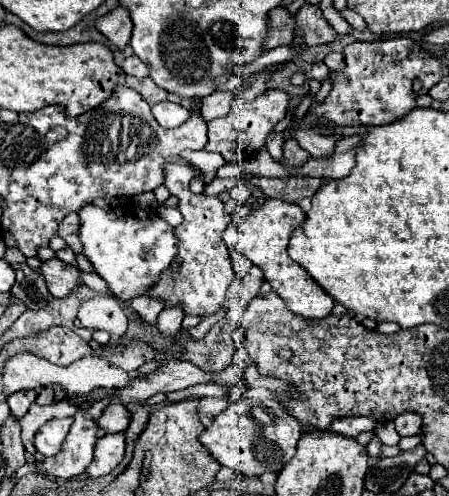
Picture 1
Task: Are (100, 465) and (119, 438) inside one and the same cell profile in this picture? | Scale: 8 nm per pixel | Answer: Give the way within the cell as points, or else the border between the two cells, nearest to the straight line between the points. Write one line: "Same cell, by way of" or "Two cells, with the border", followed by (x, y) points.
Same cell, by way of (104, 454)

